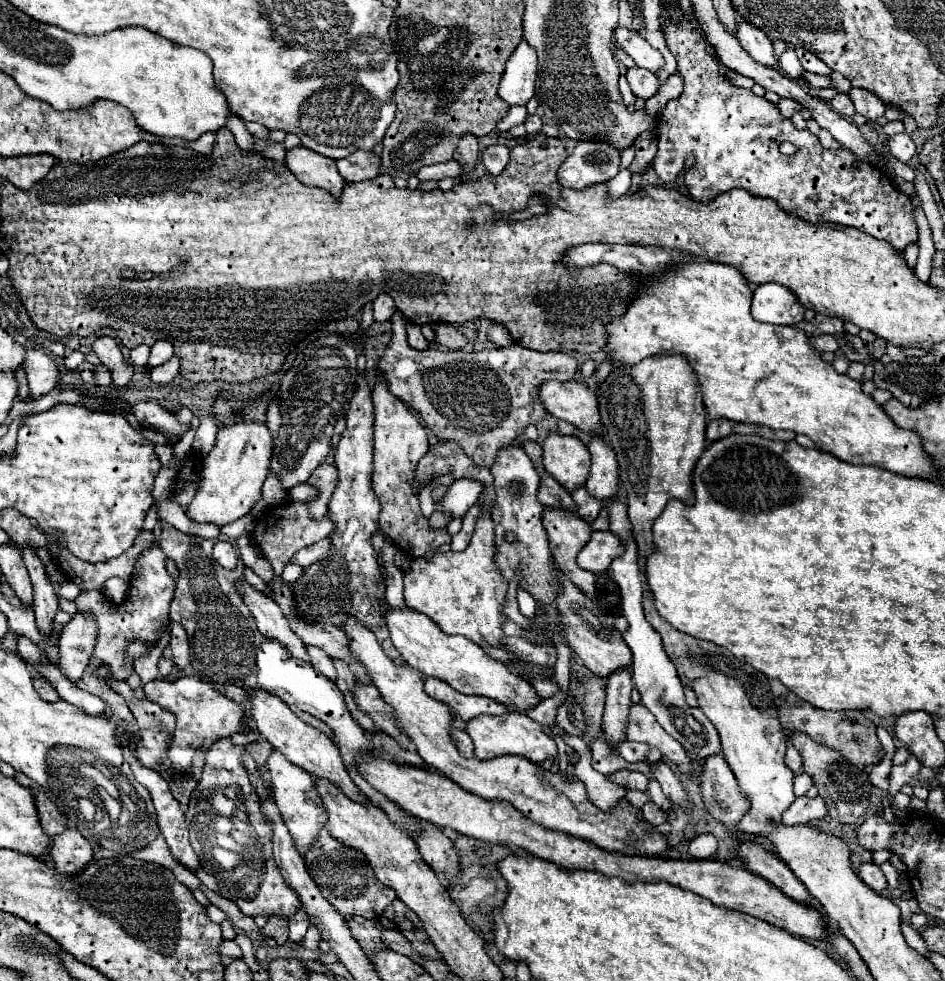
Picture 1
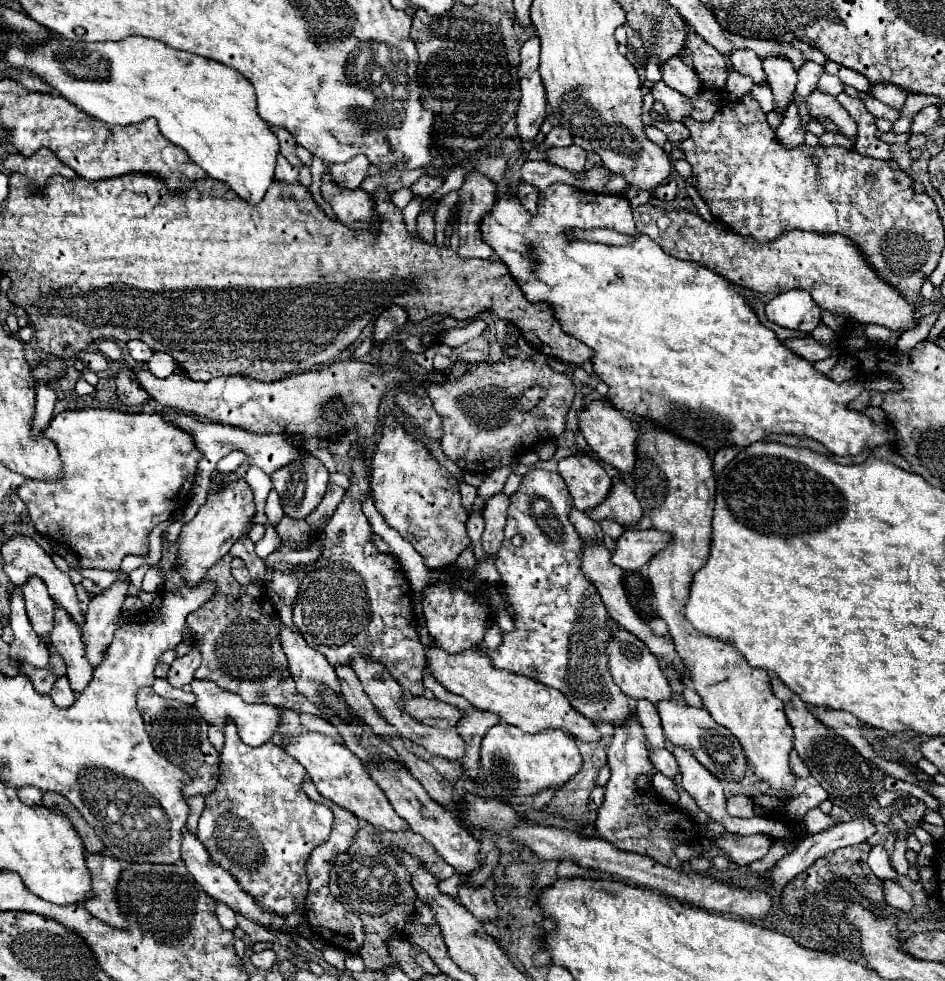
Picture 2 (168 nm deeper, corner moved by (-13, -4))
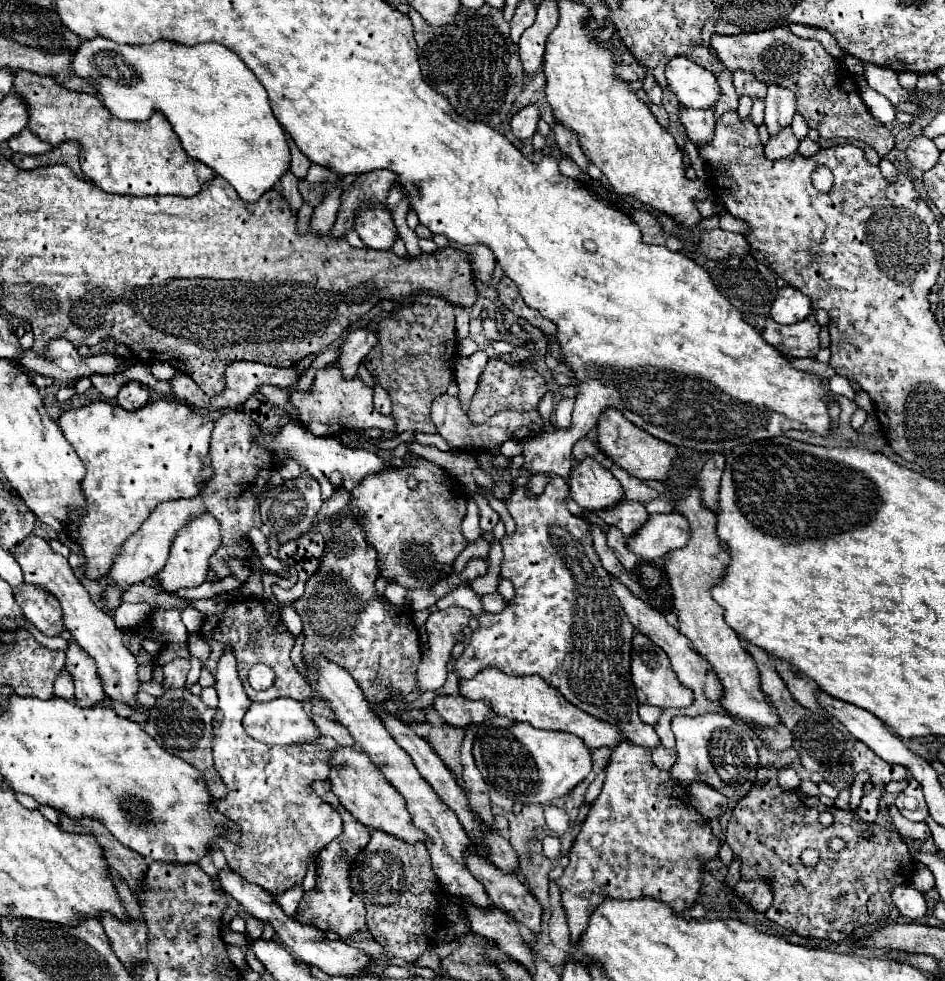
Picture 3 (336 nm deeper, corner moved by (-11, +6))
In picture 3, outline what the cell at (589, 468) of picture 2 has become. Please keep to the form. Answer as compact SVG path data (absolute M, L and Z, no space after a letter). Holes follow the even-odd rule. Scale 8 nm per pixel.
M590 456L572 468L568 486L572 500L586 510L614 506L614 502L620 502L624 496L624 490L612 472Z

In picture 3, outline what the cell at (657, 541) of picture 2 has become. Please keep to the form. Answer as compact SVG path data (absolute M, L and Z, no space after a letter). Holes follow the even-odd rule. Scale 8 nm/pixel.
M652 514L626 542L626 548L640 560L650 562L666 556L670 550L682 548L688 542L688 524L682 514Z

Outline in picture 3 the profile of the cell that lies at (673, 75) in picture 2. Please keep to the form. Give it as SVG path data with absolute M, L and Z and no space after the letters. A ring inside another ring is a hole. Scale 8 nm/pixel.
M682 56L666 64L666 80L678 102L688 108L710 108L720 96L714 74Z

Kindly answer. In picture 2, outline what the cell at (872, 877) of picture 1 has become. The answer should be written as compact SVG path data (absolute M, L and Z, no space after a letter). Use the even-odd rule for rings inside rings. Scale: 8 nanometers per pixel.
M890 880L884 882L884 896L886 896L886 902L900 912L912 912L914 908L912 896L896 882L890 882Z

